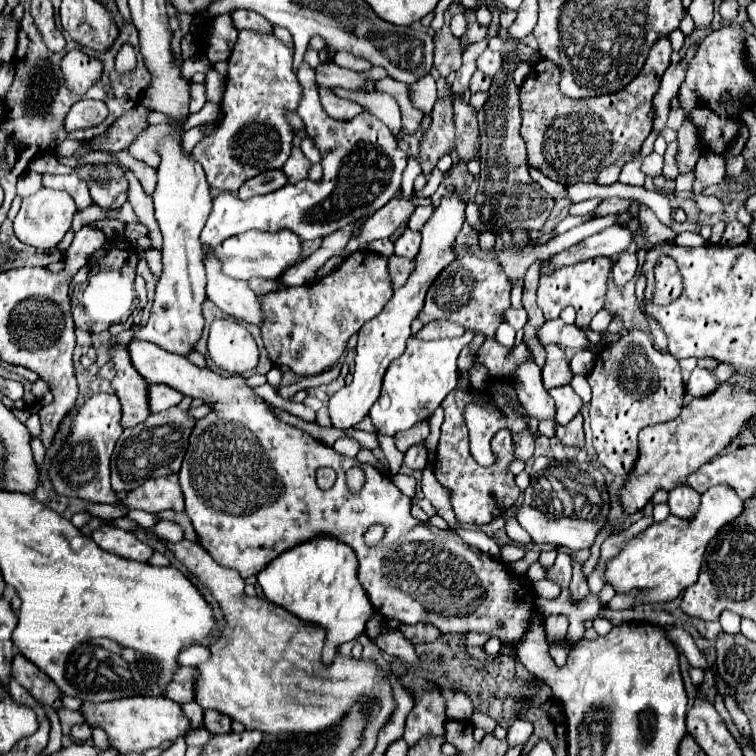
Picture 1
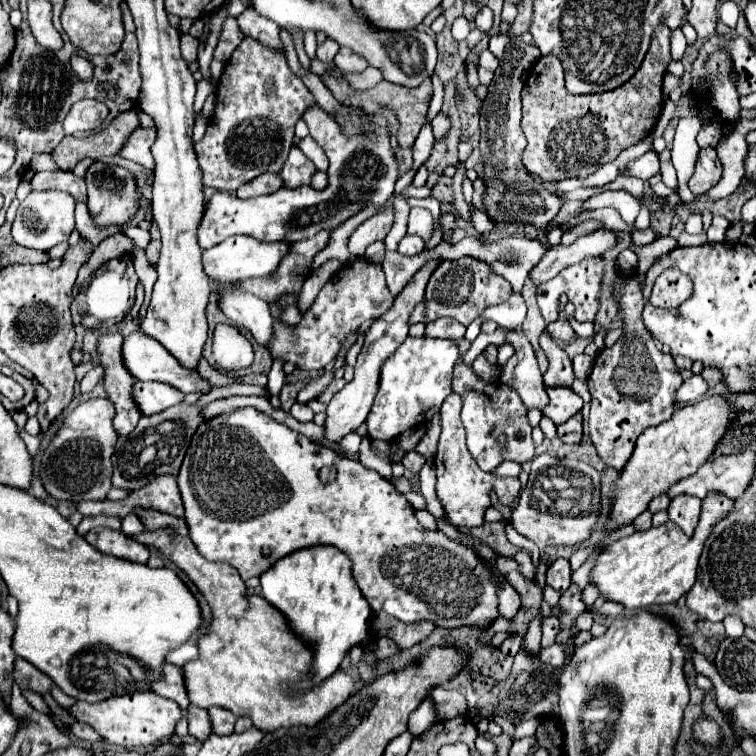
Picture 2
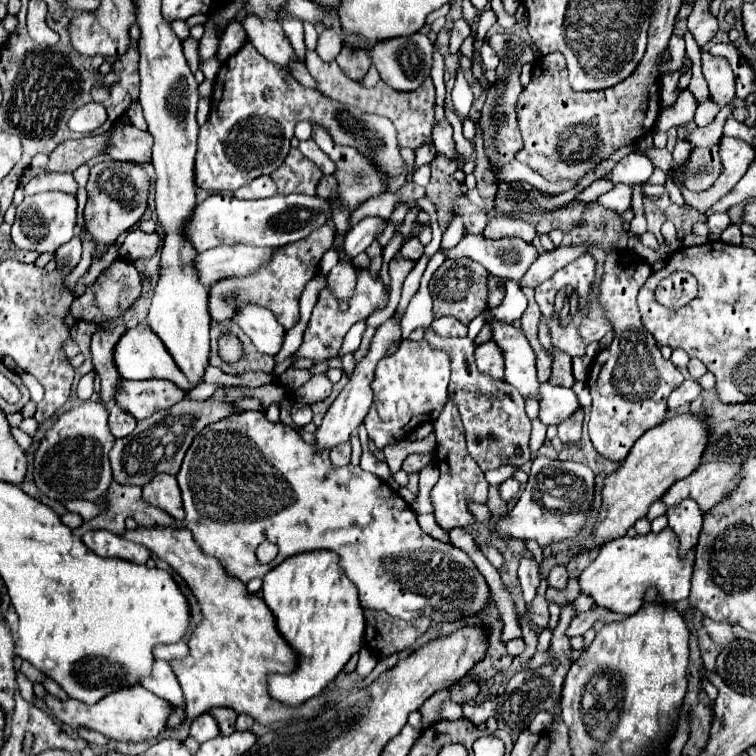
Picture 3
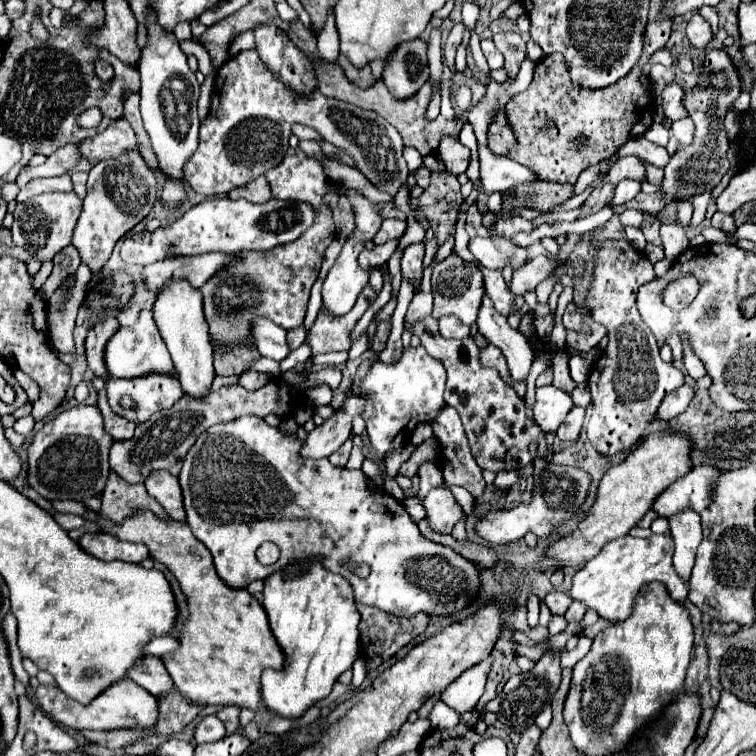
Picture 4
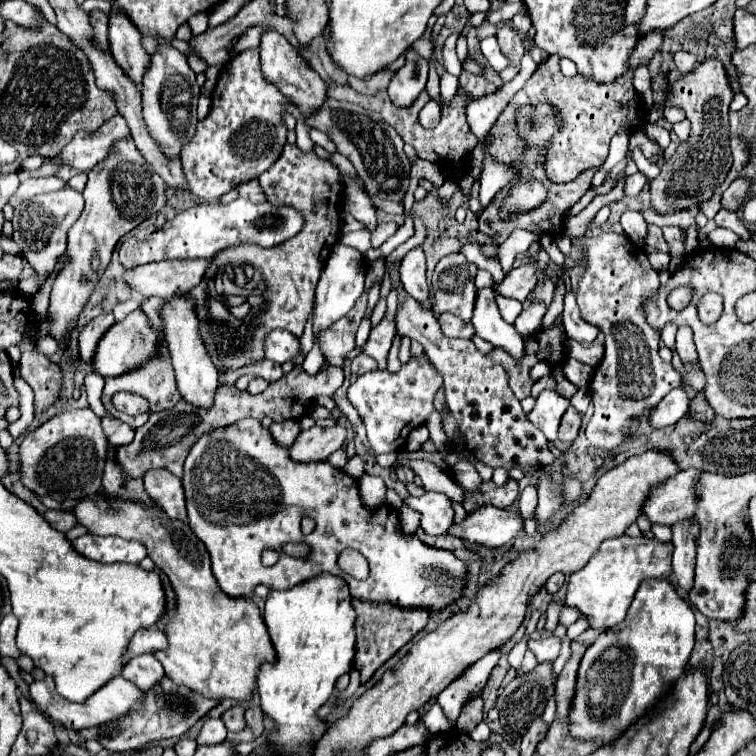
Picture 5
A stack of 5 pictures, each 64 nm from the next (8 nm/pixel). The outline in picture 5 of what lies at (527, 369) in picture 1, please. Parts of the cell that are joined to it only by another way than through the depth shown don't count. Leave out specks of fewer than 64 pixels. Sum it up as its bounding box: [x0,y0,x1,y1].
[472,288,524,362]

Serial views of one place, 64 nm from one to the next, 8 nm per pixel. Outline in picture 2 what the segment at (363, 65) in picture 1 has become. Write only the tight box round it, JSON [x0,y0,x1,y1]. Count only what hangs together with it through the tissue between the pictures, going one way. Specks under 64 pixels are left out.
[334,48,368,72]

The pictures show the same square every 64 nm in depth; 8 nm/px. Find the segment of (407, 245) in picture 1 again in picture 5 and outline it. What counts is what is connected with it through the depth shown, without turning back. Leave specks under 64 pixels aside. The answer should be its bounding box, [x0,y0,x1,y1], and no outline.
[400,246,428,300]

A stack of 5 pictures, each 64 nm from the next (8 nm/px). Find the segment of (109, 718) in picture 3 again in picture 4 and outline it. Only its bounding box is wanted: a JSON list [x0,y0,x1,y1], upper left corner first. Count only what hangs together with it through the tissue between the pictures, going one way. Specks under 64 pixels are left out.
[36,680,160,730]

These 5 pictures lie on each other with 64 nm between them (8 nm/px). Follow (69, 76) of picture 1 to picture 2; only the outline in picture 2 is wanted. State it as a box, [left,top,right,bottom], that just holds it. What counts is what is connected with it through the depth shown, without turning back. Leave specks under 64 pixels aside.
[70,56,94,82]

